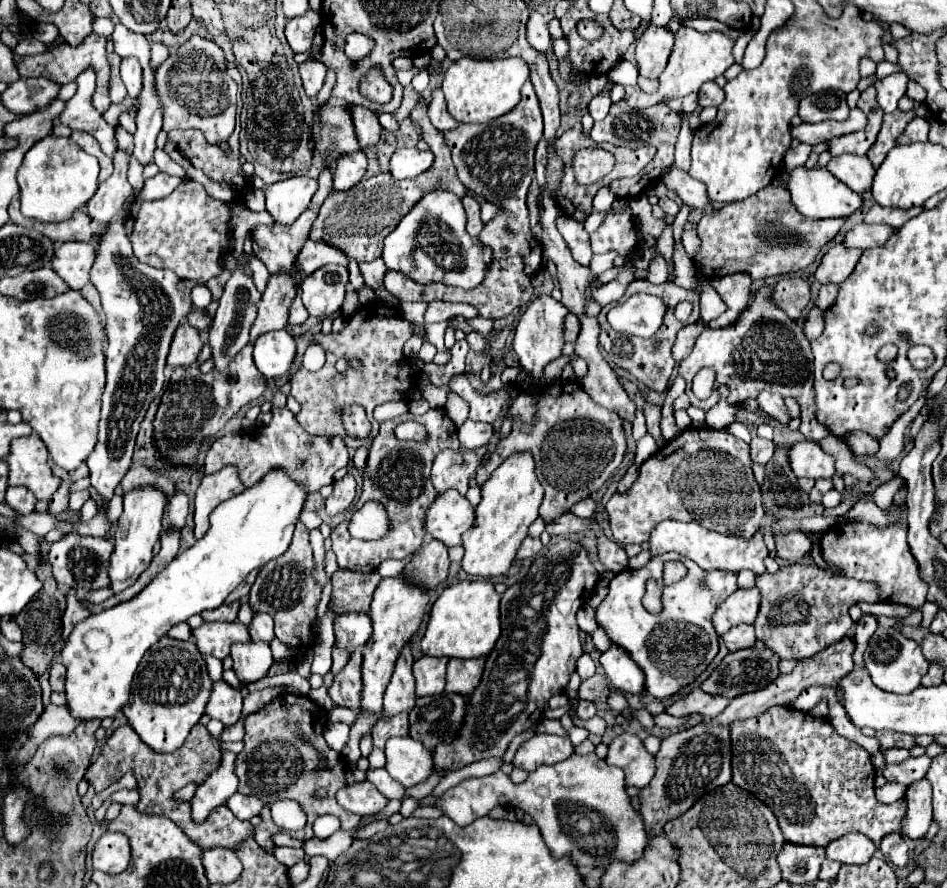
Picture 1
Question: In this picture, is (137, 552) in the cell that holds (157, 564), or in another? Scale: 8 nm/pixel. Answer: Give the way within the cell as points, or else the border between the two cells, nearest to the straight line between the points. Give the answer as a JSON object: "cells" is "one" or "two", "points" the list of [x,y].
{"cells":"two","points":[[114,595],[126,591],[129,586],[135,584],[139,576],[149,567],[154,556]]}

